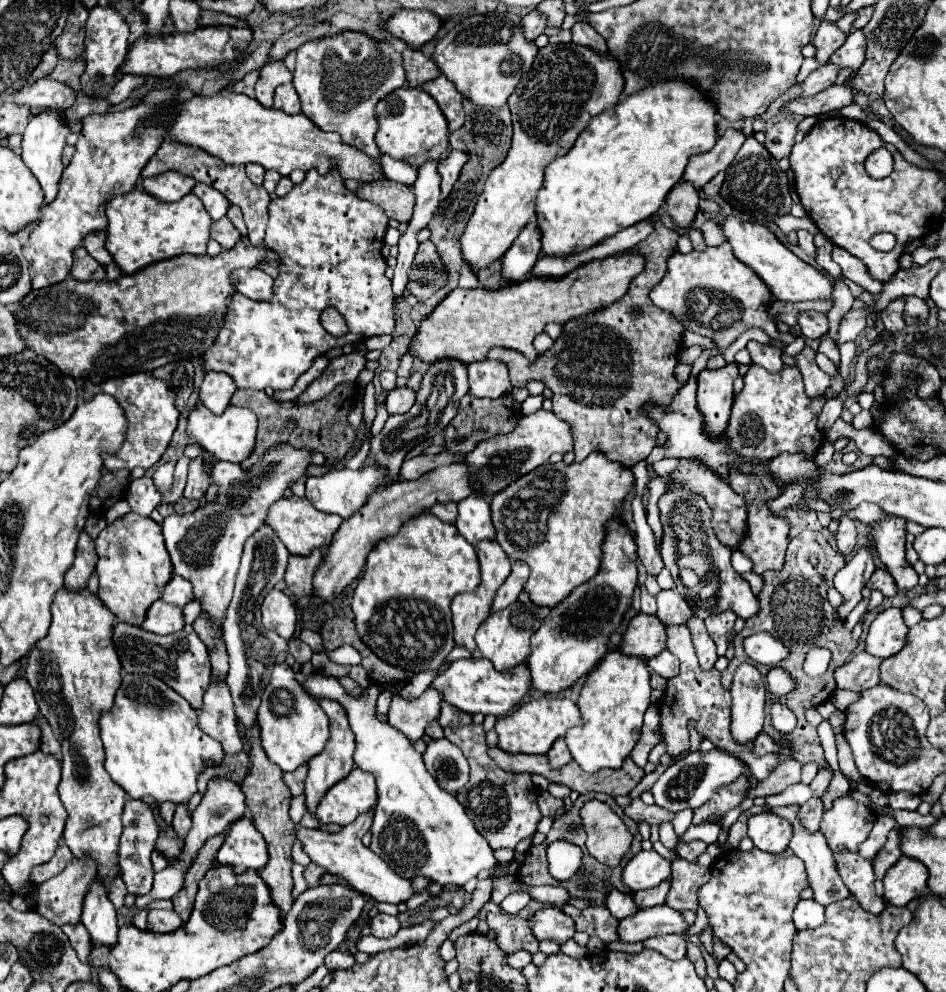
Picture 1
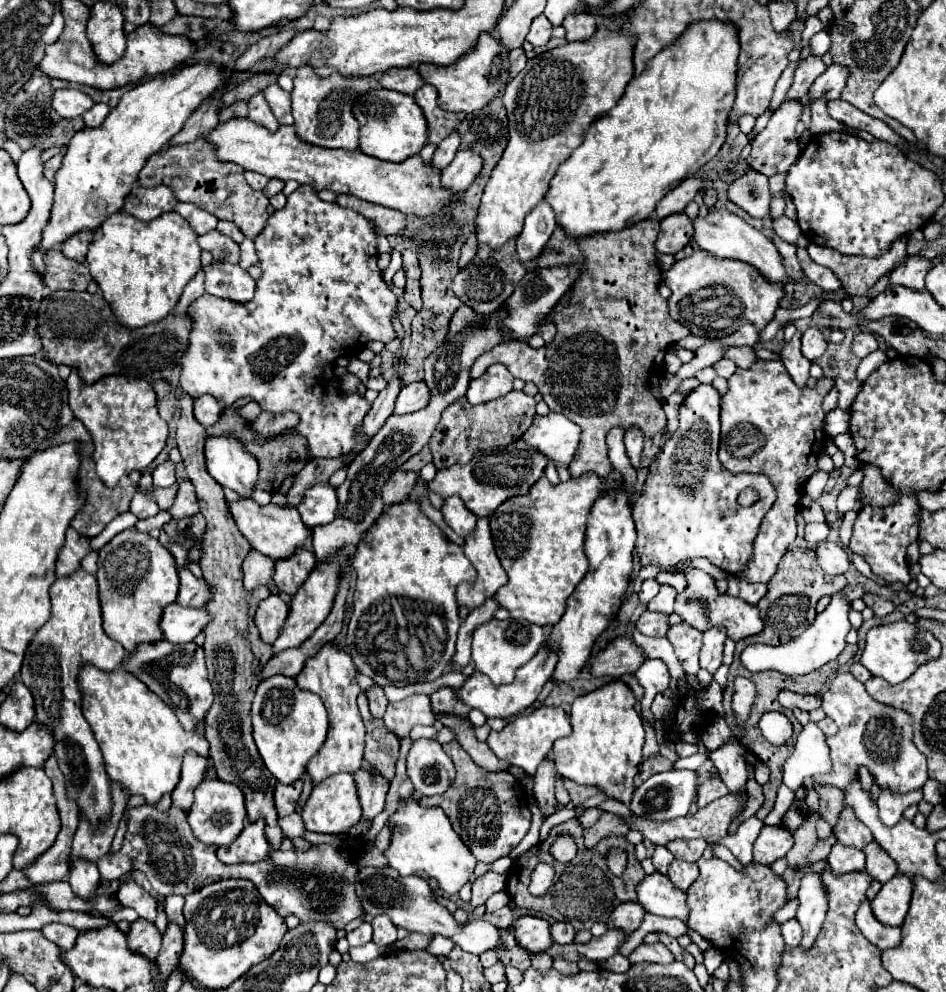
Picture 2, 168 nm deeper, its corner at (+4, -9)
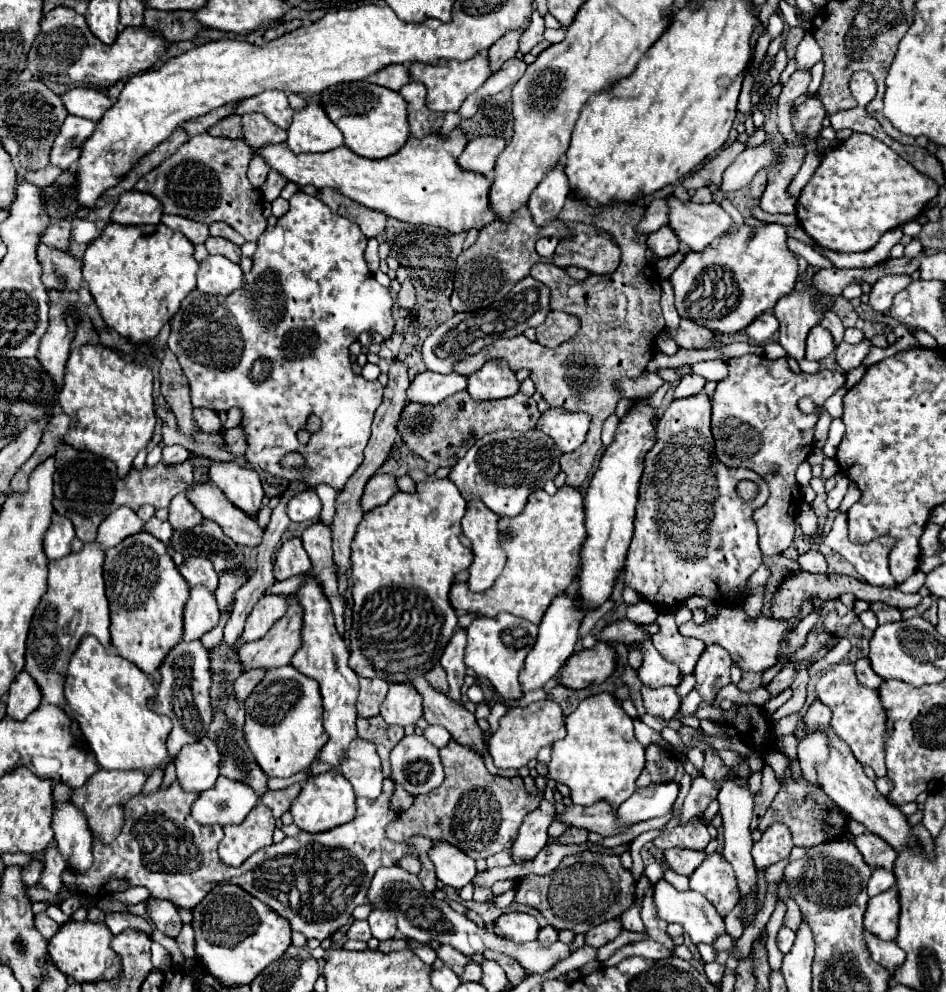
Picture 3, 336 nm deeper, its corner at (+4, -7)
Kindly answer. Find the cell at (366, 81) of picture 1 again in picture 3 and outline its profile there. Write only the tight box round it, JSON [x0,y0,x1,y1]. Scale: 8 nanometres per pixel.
[286,102,342,154]

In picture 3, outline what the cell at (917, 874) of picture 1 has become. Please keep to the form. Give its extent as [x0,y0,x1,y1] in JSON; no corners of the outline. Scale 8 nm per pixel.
[864,888,900,940]

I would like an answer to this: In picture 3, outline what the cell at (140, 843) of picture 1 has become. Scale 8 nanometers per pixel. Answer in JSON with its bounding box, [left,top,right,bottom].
[148,900,182,938]

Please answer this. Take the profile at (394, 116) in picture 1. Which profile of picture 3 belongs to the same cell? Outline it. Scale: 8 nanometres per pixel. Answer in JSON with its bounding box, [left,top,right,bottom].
[318,80,410,158]

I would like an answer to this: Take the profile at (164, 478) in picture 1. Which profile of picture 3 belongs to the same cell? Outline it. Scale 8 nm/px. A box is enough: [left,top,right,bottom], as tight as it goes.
[162,446,190,464]

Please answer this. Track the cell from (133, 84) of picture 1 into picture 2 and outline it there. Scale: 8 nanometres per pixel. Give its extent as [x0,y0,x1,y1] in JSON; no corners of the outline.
[82,104,110,126]

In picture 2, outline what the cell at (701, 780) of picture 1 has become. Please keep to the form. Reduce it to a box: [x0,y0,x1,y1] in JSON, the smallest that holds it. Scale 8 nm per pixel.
[630,770,700,820]

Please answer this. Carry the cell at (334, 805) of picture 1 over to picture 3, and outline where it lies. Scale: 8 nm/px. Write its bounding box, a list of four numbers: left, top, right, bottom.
[290,770,356,834]

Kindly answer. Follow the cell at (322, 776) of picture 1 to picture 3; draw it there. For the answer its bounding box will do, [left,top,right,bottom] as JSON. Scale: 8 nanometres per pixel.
[292,578,358,766]

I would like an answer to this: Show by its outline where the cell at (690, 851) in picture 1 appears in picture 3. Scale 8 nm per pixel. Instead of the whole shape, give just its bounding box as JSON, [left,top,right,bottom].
[652,822,710,850]

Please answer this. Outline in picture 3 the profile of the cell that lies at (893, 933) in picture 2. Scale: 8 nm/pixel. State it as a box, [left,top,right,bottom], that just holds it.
[864,932,904,976]

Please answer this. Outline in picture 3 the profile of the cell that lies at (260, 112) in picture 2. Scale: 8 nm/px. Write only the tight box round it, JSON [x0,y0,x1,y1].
[242,114,286,150]

